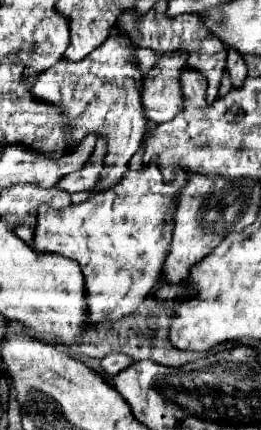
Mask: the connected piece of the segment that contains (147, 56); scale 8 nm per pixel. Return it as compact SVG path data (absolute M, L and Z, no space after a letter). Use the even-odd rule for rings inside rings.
M139 49L139 63L143 63L143 71L145 71L145 73L155 67L155 63L159 61L159 57L161 57L161 53L157 53L157 51Z

